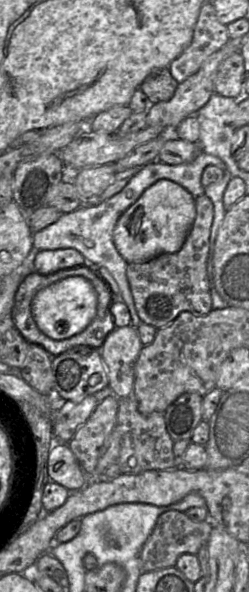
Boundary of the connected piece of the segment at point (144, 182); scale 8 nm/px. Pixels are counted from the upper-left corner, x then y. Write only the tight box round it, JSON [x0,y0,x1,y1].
[33,151,232,328]

